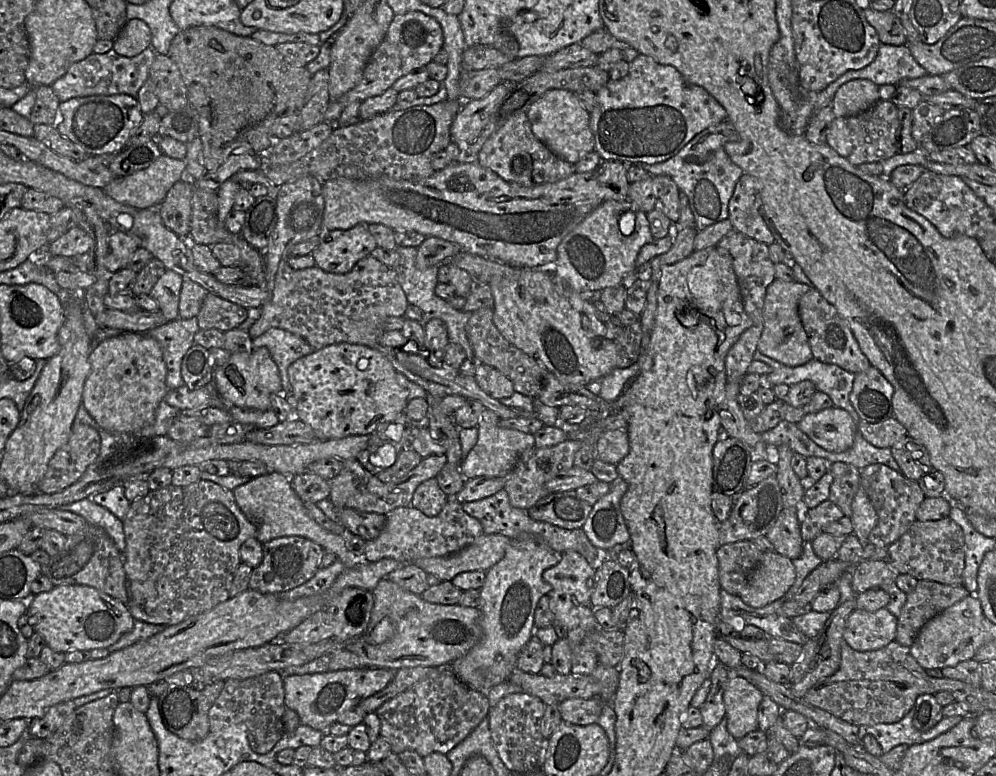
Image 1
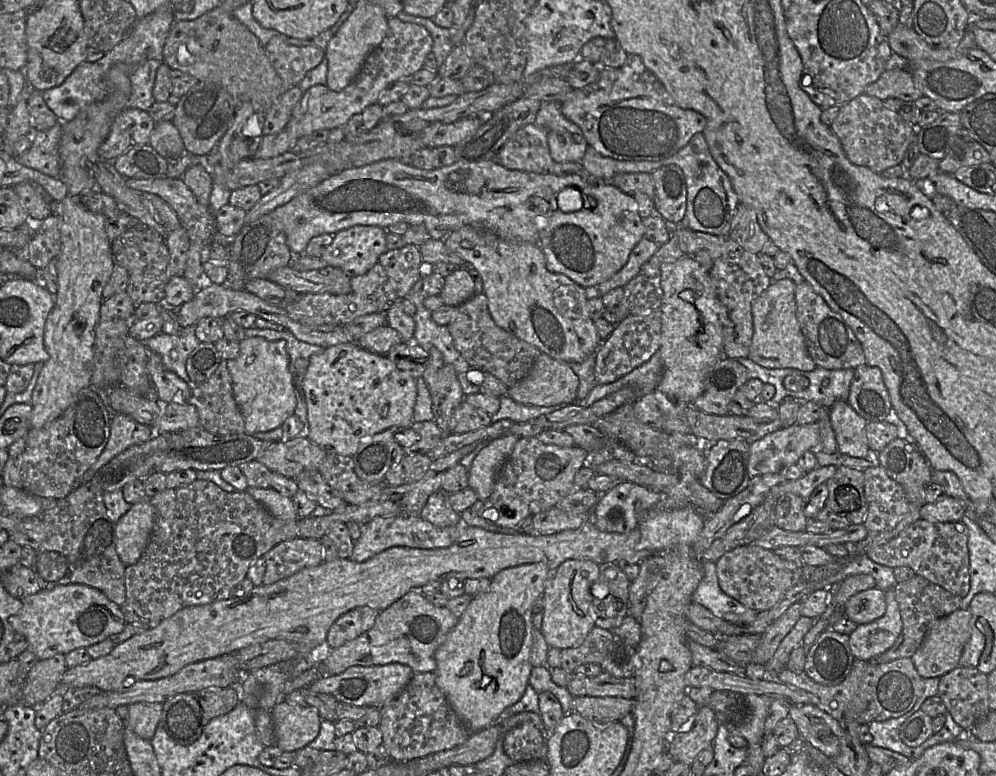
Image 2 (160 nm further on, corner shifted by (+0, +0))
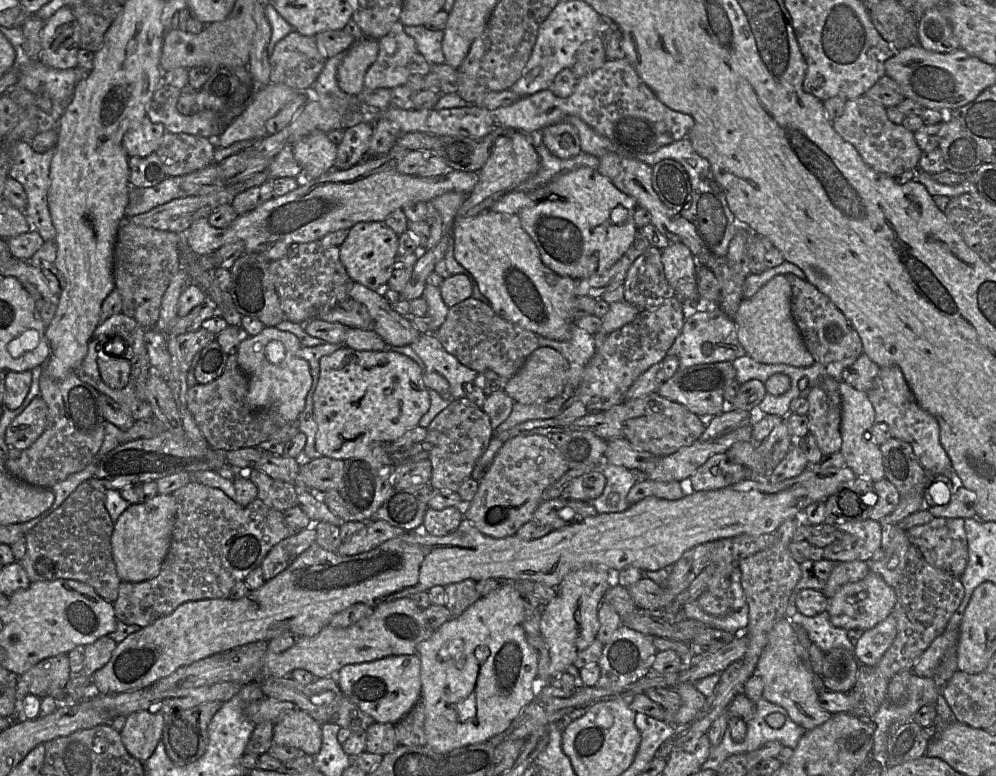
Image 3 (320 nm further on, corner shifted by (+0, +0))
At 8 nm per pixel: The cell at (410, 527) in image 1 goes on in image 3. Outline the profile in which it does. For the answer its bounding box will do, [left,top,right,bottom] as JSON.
[337,520,405,556]

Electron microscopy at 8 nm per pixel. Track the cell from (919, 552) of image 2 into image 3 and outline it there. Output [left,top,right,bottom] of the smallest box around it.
[907,518,968,577]

